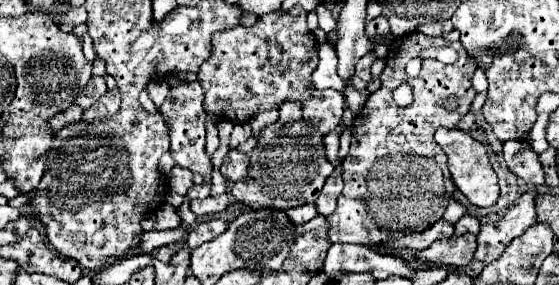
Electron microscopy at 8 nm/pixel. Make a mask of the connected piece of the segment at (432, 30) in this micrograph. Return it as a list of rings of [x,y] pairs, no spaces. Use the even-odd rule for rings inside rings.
[[[442,22],[420,24],[416,30],[422,32],[422,34],[426,34],[426,36],[438,37],[444,33],[444,24],[442,24]]]

